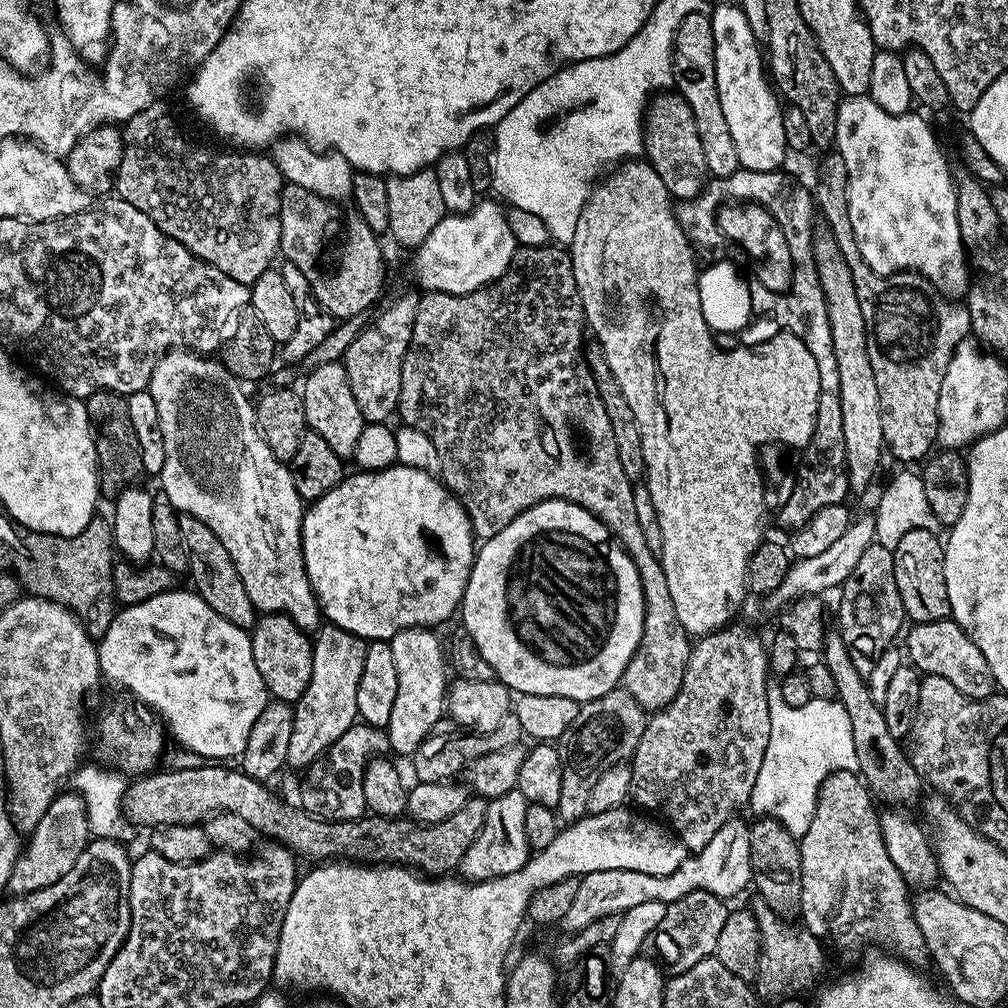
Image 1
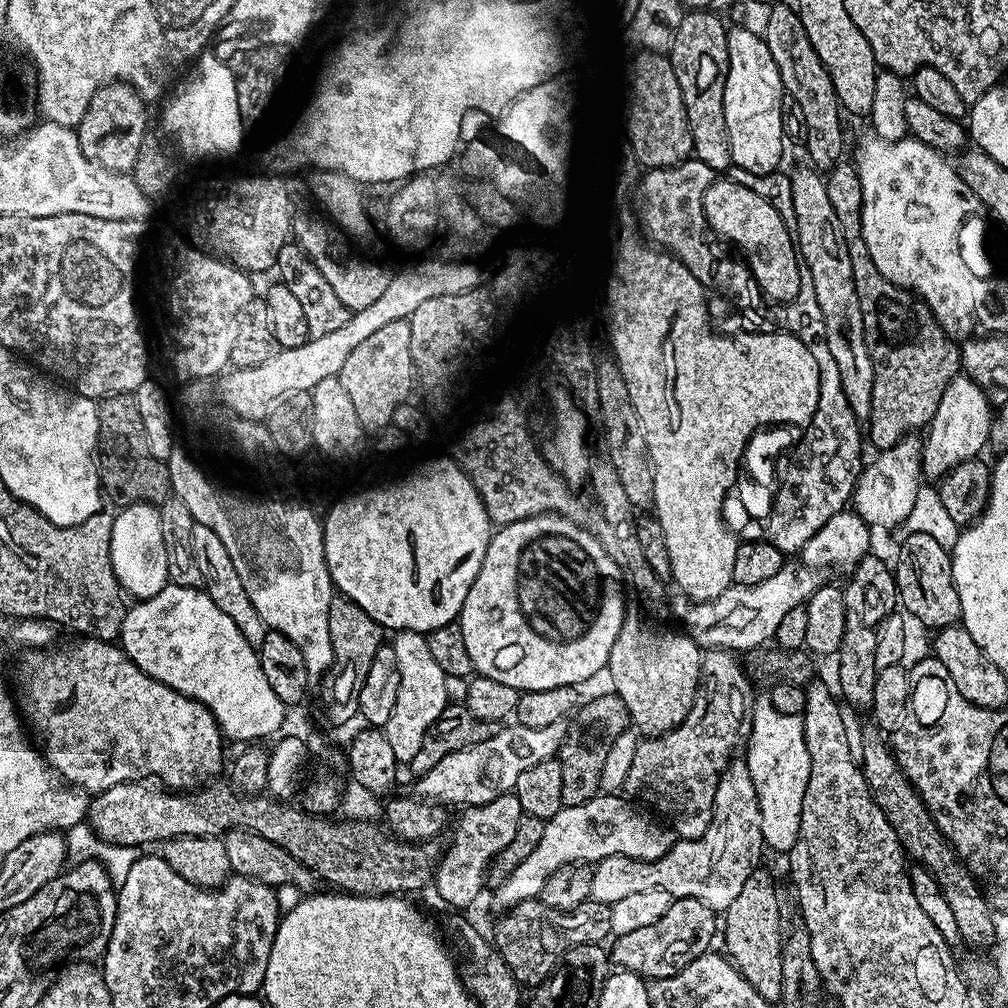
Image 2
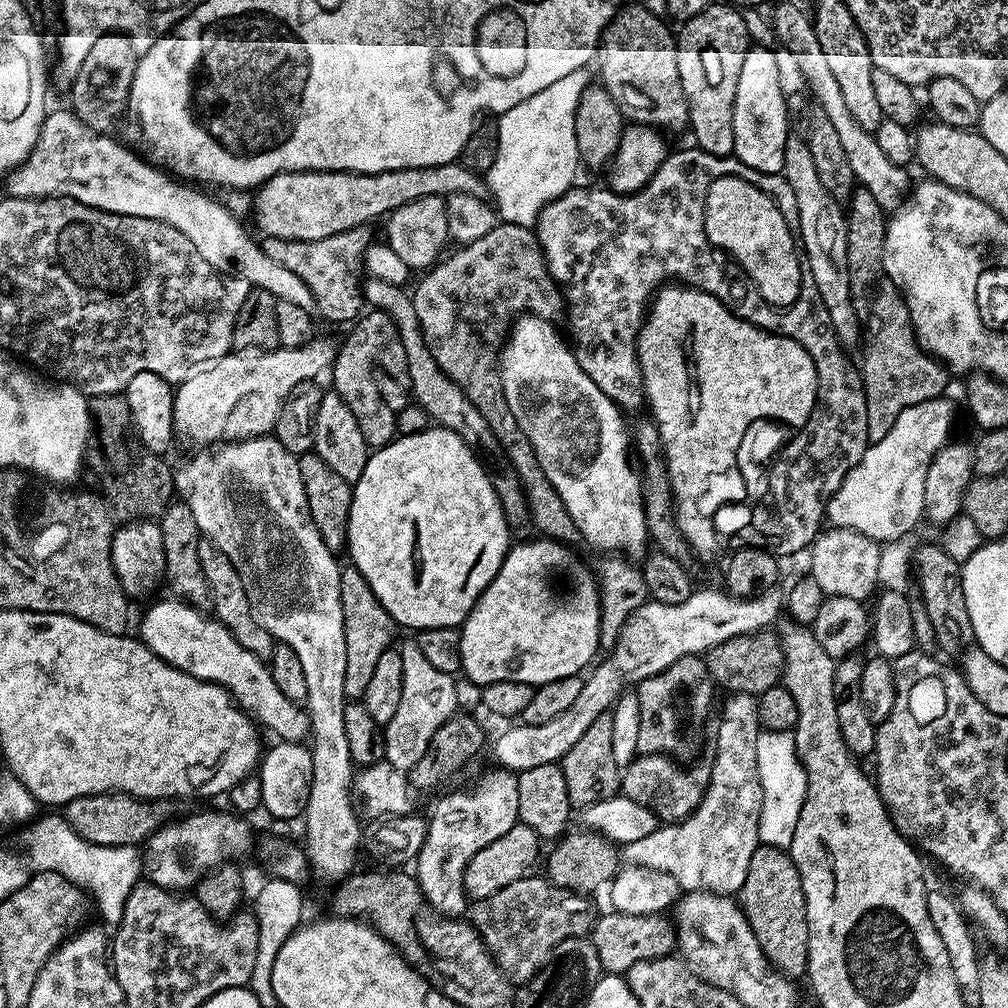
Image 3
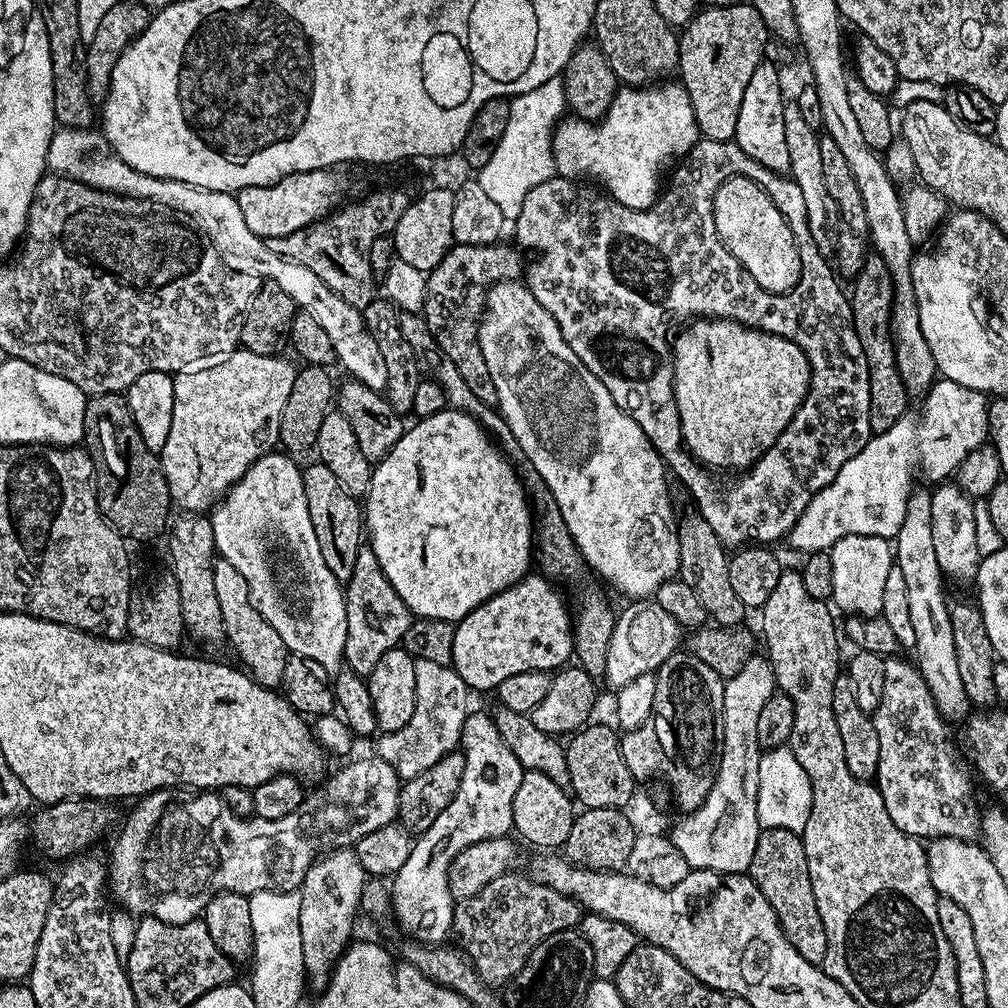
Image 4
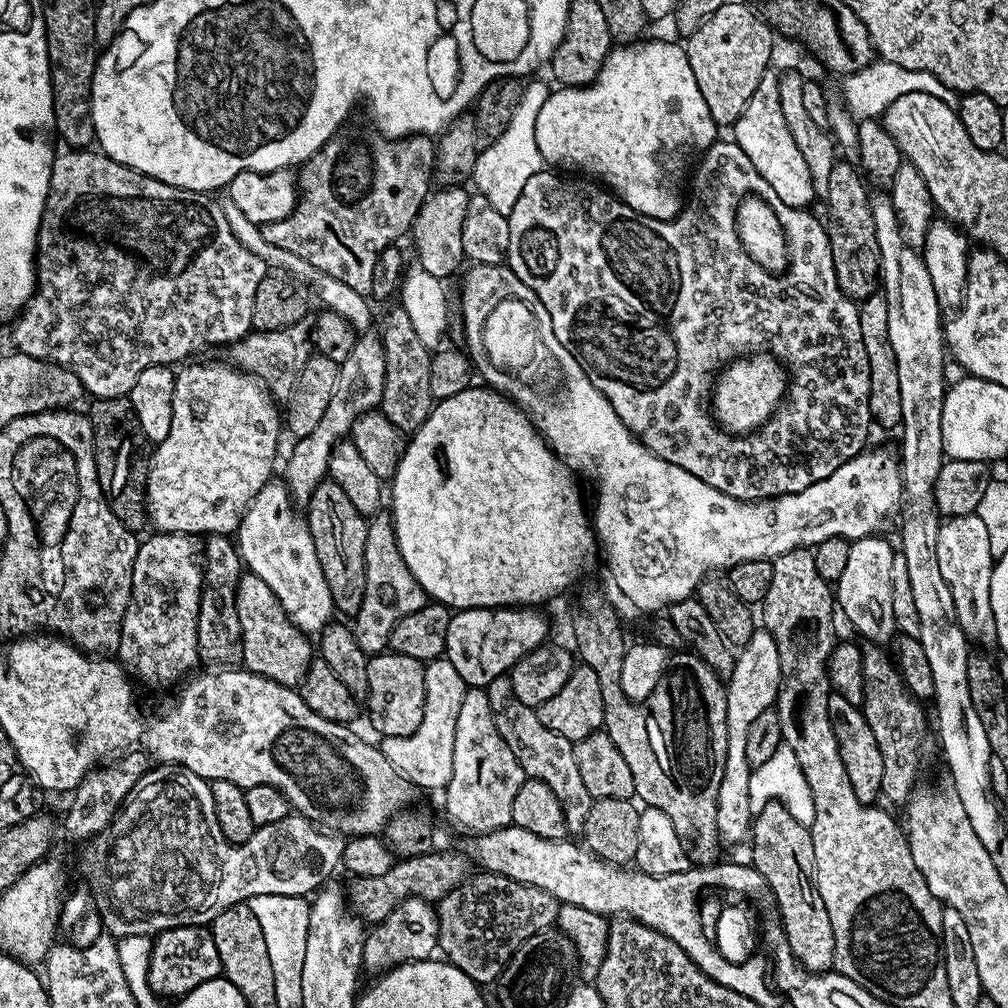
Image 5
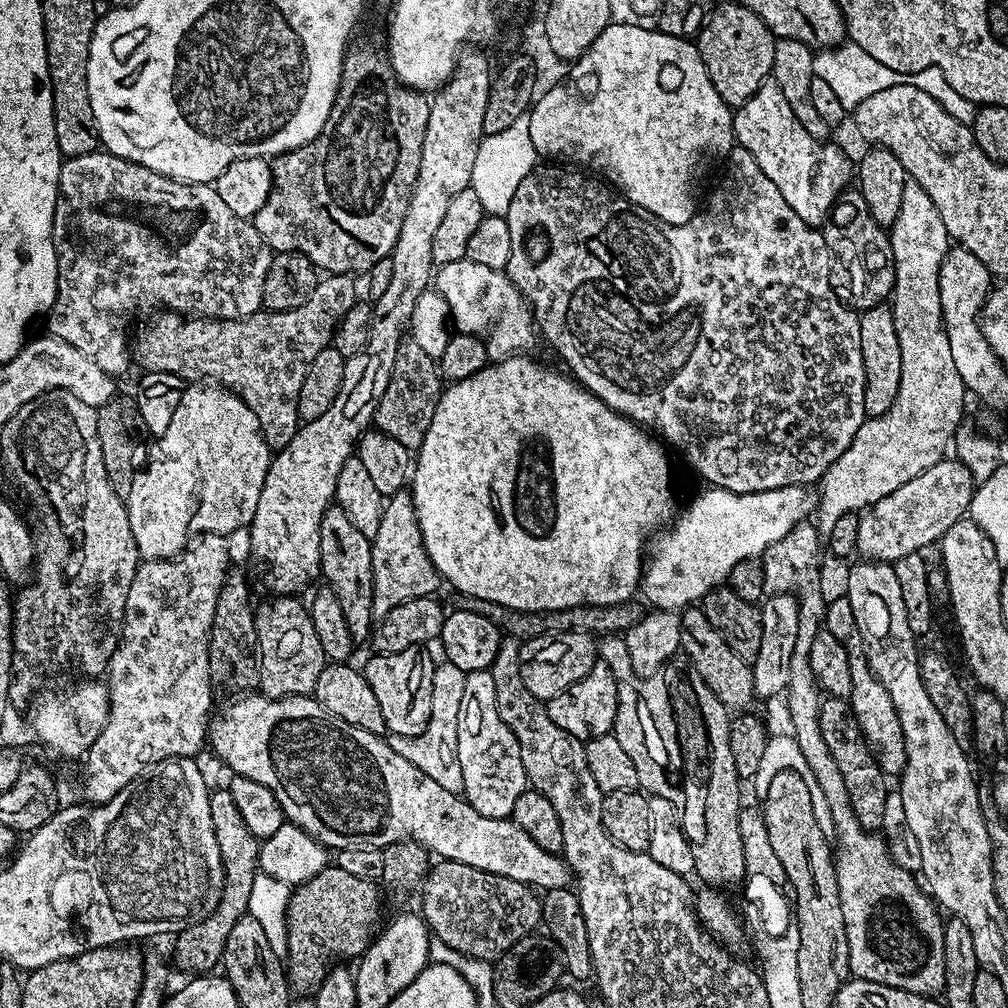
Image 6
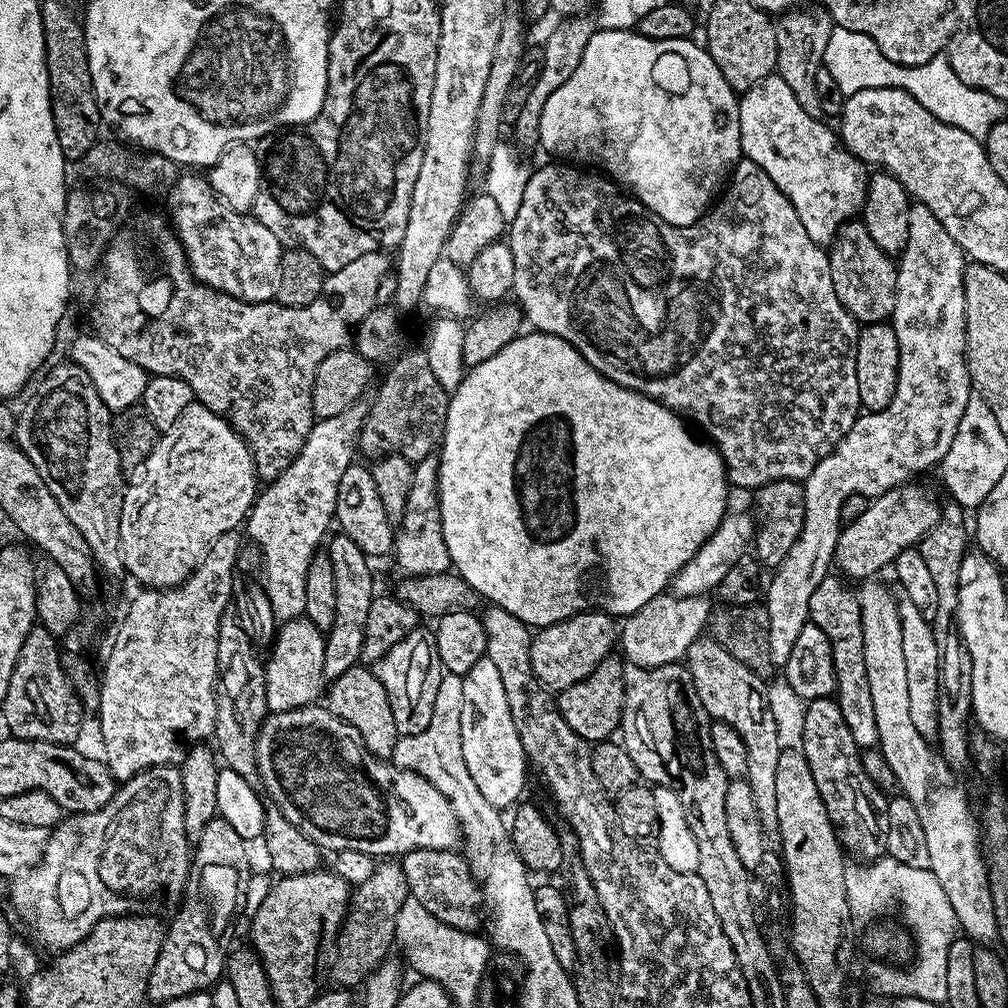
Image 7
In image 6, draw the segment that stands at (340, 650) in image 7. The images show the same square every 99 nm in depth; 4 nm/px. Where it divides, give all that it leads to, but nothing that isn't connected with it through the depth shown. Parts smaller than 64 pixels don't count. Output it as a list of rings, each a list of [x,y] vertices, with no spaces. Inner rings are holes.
[[[330,506],[324,512],[320,523],[320,576],[323,583],[334,590],[334,595],[342,605],[342,614],[346,614],[346,626],[349,627],[353,641],[367,641],[374,627],[372,607],[374,606],[374,574],[372,573],[372,541],[350,518],[346,518],[346,510],[338,506]]]

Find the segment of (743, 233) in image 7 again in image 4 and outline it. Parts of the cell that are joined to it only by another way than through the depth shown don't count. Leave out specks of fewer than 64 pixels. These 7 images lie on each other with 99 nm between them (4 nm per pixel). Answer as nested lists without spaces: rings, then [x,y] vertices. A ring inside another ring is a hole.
[[[701,138],[684,155],[684,159],[673,167],[667,177],[666,187],[650,208],[627,208],[595,187],[585,186],[575,180],[553,178],[534,186],[530,194],[526,194],[526,202],[522,202],[522,210],[514,221],[515,243],[526,261],[528,289],[552,315],[554,322],[558,322],[562,338],[566,338],[570,350],[578,350],[578,358],[586,366],[586,370],[597,376],[602,386],[610,390],[610,398],[614,398],[614,402],[618,402],[623,412],[634,418],[638,426],[642,426],[642,434],[646,434],[654,450],[664,459],[671,475],[675,479],[677,476],[692,491],[697,515],[709,523],[711,530],[728,550],[743,547],[749,541],[748,537],[762,544],[774,544],[774,541],[782,540],[804,512],[806,500],[812,499],[828,486],[838,470],[842,470],[842,466],[846,466],[846,462],[850,462],[854,454],[861,452],[874,435],[870,426],[870,386],[866,354],[862,354],[862,342],[858,342],[858,334],[854,330],[852,306],[845,289],[844,292],[840,289],[841,281],[833,265],[821,254],[818,246],[814,246],[814,238],[810,238],[806,204],[800,190],[794,186],[789,187],[788,204],[779,205],[783,218],[793,232],[794,242],[801,256],[801,278],[797,285],[784,295],[776,295],[763,289],[745,272],[743,266],[734,264],[734,284],[722,284],[722,304],[712,302],[708,276],[700,276],[698,272],[696,242],[706,242],[710,246],[716,246],[719,242],[712,199],[720,184],[732,176],[747,177],[770,195],[778,194],[782,188],[783,179],[777,173],[755,162],[746,154],[746,150],[735,147],[732,140]],[[666,308],[678,310],[690,322],[697,318],[731,318],[749,328],[759,328],[761,332],[792,340],[804,351],[810,362],[812,381],[808,393],[789,422],[792,428],[786,426],[786,430],[782,430],[781,436],[784,440],[777,438],[780,448],[776,448],[776,452],[768,456],[769,464],[764,470],[743,473],[734,488],[728,489],[724,495],[713,478],[708,476],[709,469],[694,459],[684,446],[676,395],[672,389],[674,352],[670,347],[670,337],[658,328],[650,332],[650,322],[660,324],[660,316]]]

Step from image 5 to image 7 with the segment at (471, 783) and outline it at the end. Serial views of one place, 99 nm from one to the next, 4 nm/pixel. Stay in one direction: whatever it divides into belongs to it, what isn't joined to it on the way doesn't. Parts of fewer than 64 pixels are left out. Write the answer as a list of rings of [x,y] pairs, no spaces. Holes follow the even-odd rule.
[[[485,654],[478,662],[474,662],[474,666],[470,666],[470,670],[465,672],[463,677],[462,754],[466,768],[470,770],[470,776],[474,778],[474,784],[481,791],[482,798],[486,798],[490,806],[501,810],[511,809],[521,799],[519,796],[524,792],[524,779],[527,778],[528,772],[530,773],[530,765],[524,754],[522,738],[514,726],[514,718],[510,716],[510,702],[506,702],[506,690],[502,690],[502,674],[498,674],[494,662],[490,662],[490,658]]]

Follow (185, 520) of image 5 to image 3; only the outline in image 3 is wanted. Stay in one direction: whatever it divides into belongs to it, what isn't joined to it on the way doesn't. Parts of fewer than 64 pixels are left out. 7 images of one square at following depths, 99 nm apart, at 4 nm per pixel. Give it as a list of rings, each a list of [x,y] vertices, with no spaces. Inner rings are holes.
[[[313,338],[300,348],[278,347],[272,352],[229,354],[197,367],[174,388],[177,433],[200,444],[196,446],[215,446],[230,440],[269,435],[294,386],[307,380],[315,381],[316,375],[336,359],[336,349],[335,343]]]

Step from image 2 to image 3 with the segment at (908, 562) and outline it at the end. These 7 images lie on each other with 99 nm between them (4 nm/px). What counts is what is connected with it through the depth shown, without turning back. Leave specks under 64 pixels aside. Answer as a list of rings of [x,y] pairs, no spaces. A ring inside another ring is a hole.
[[[924,543],[915,551],[913,567],[916,582],[920,584],[920,594],[927,617],[935,632],[935,643],[942,648],[967,649],[973,645],[975,636],[967,613],[965,591],[962,590],[962,570],[960,564],[950,558],[941,545]]]

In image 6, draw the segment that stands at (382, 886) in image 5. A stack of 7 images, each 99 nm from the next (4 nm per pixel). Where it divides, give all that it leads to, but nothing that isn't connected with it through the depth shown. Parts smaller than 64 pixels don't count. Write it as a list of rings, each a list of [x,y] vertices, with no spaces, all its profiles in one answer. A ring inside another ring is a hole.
[[[335,866],[323,868],[305,884],[295,885],[288,904],[286,973],[288,987],[297,997],[315,993],[320,987],[328,955],[364,955],[374,939],[376,919],[380,916],[379,891],[377,882],[366,882],[366,878],[357,878]]]

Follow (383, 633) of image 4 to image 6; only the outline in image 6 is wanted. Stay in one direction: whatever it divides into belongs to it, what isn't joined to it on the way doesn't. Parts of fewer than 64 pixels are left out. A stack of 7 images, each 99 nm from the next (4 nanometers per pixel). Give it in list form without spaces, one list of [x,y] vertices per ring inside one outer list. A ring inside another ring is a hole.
[[[401,490],[396,495],[387,497],[382,522],[378,526],[378,534],[374,534],[370,539],[372,541],[372,573],[374,574],[373,617],[379,618],[390,614],[394,606],[407,600],[432,596],[435,588],[441,587],[440,576],[424,549],[422,530],[416,521],[411,491]]]

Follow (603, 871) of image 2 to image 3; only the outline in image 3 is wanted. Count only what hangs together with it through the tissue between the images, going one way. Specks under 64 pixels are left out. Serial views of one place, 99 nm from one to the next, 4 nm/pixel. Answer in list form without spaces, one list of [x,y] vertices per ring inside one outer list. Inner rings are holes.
[[[735,693],[727,699],[720,725],[716,728],[716,757],[710,760],[712,777],[700,805],[685,820],[676,824],[665,823],[657,827],[654,834],[646,834],[646,838],[625,844],[622,848],[625,865],[653,868],[670,874],[680,883],[681,889],[690,892],[739,893],[746,882],[746,870],[750,870],[750,858],[760,844],[758,826],[763,790],[758,776],[757,743],[762,731],[758,718],[758,699],[746,693]]]

